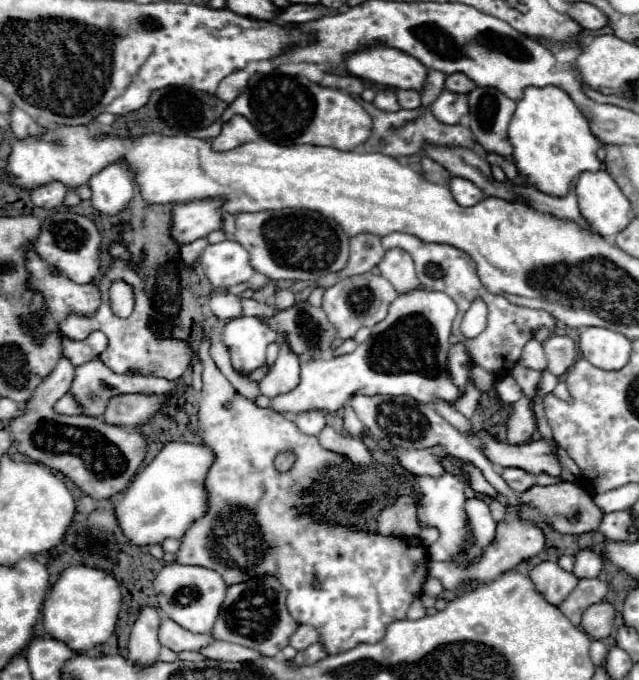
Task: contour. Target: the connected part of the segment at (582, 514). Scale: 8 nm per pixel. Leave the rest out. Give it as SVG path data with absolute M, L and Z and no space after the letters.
M560 481L560 483L548 485L548 487L534 485L528 491L520 493L520 499L526 507L538 511L546 519L546 523L558 533L568 533L568 535L588 533L588 531L594 531L602 519L602 511L594 505L590 495L580 485L568 483L568 481Z

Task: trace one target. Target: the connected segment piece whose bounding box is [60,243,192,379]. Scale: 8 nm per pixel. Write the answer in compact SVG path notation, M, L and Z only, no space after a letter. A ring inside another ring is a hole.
M114 243L110 247L110 253L116 257L116 261L112 263L110 271L104 275L104 279L98 283L98 289L102 293L102 305L96 311L96 315L92 317L82 317L82 315L68 315L62 323L60 323L60 331L68 337L68 339L86 339L92 331L102 331L108 337L108 349L100 355L100 359L116 373L128 373L128 371L138 371L138 373L148 373L154 377L166 377L166 379L176 379L180 377L192 361L192 347L186 341L178 341L178 339L158 339L154 335L154 331L150 329L150 315L152 315L152 305L150 299L144 293L144 281L136 275L134 267L130 265L130 253L124 245ZM114 281L126 281L132 289L134 289L134 311L130 317L120 319L112 313L110 307L110 297L108 297L108 289Z

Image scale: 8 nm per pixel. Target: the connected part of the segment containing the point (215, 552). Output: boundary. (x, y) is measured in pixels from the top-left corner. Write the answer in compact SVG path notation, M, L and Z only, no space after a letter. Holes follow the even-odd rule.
M202 339L198 357L200 357L202 363L204 363L204 373L202 373L204 387L202 387L202 399L200 399L200 415L198 415L200 421L198 421L198 427L200 427L200 437L204 439L204 443L206 443L210 449L214 449L214 453L216 453L216 461L214 461L214 465L210 467L208 477L206 477L206 491L208 491L210 505L208 505L206 515L204 515L202 519L194 521L192 527L186 531L186 535L184 535L184 539L182 539L182 547L180 547L178 555L176 555L176 561L178 561L178 563L184 563L184 565L200 565L200 567L214 569L214 571L218 571L218 573L224 577L224 581L226 581L228 585L242 583L242 581L248 581L248 579L252 579L252 577L260 577L260 575L266 575L266 573L276 575L276 577L280 579L280 583L288 589L288 611L290 611L290 615L292 615L298 623L302 623L302 625L314 625L314 627L320 631L320 643L326 647L326 651L328 651L330 655L344 653L344 651L348 651L348 649L352 649L352 647L356 647L356 645L360 645L360 643L378 643L378 641L384 637L386 627L388 627L392 621L404 619L404 617L406 617L406 611L408 611L408 607L410 607L410 603L412 603L412 599L414 599L416 595L422 593L422 585L424 585L424 581L426 581L426 563L428 563L428 553L426 553L426 549L420 545L418 539L404 541L404 539L400 539L400 537L384 537L384 535L378 535L378 533L372 533L372 535L370 535L370 533L360 533L360 531L356 531L356 529L344 529L344 527L332 527L332 525L328 525L328 523L316 523L312 517L302 517L302 515L298 515L298 511L296 511L298 507L310 505L310 503L314 501L312 497L304 497L302 491L314 485L318 473L320 473L324 467L328 467L328 465L332 465L332 463L342 463L342 455L324 449L324 447L318 443L316 437L304 435L304 433L302 433L292 421L288 421L284 415L280 415L280 413L276 413L276 411L272 411L272 409L260 409L260 407L256 407L254 401L248 401L246 397L242 397L242 395L230 385L230 381L220 373L220 369L214 365L214 361L212 361L210 355L208 355L208 347L210 347L208 341ZM226 403L230 403L228 409L224 407ZM284 451L294 453L296 461L294 461L294 465L292 465L290 471L280 473L280 471L276 471L276 467L274 467L274 459L276 459L278 453L284 453Z

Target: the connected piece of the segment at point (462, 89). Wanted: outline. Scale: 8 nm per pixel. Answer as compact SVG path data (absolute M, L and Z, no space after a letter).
M454 73L446 77L446 89L452 93L470 93L476 85L464 75L464 73Z

